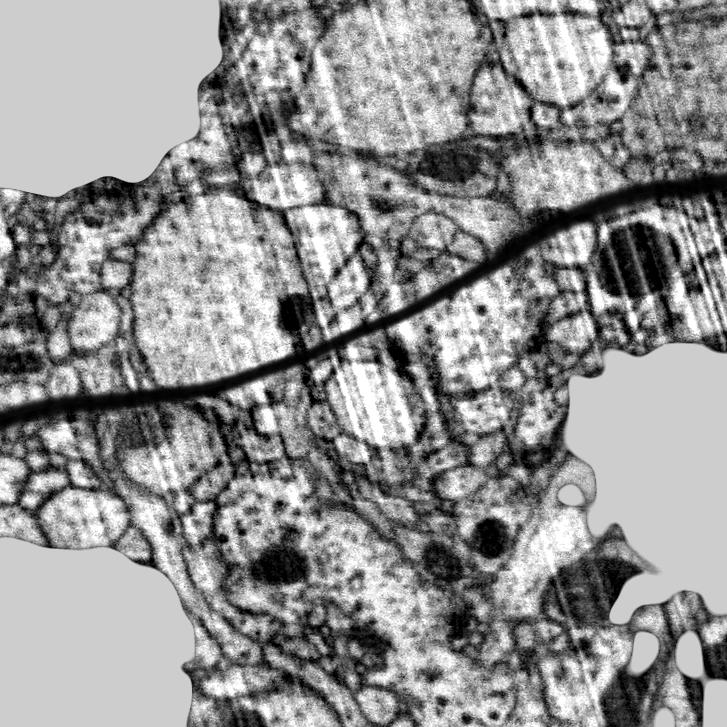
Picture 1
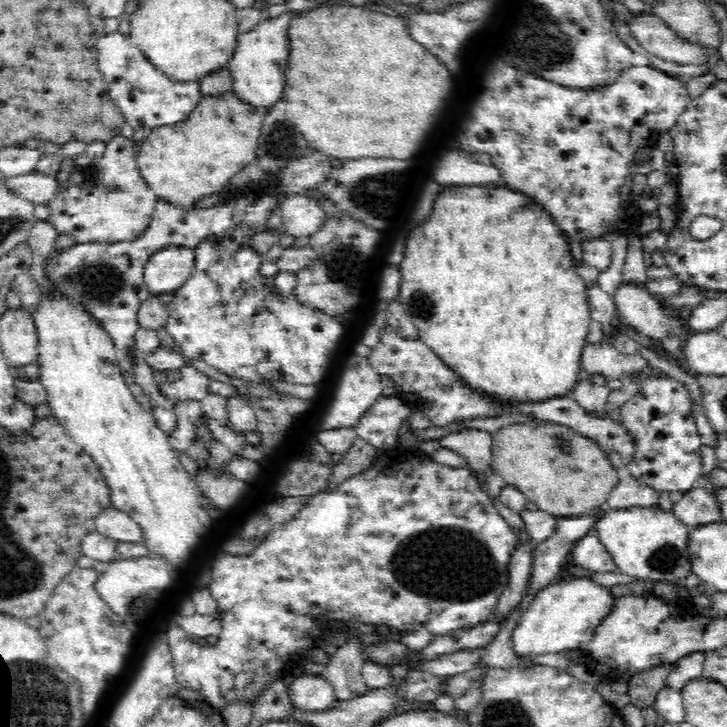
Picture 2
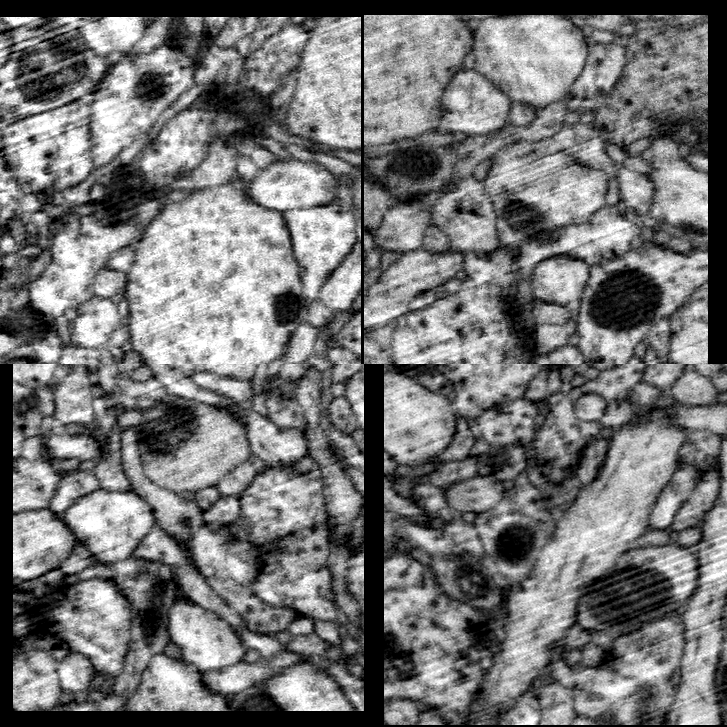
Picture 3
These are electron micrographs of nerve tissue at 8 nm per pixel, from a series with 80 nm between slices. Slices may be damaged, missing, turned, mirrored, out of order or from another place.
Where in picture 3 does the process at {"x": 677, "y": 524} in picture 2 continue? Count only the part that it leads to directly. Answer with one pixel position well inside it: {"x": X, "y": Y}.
{"x": 111, "y": 523}

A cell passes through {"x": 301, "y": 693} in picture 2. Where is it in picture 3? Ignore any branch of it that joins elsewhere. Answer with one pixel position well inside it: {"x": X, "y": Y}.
{"x": 399, "y": 715}

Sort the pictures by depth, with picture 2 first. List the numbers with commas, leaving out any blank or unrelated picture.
2, 1, 3

